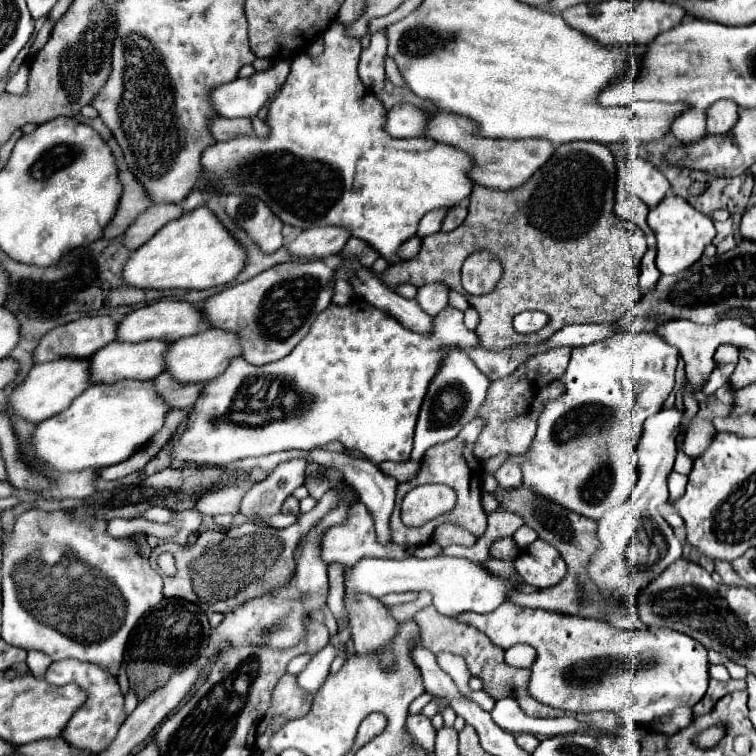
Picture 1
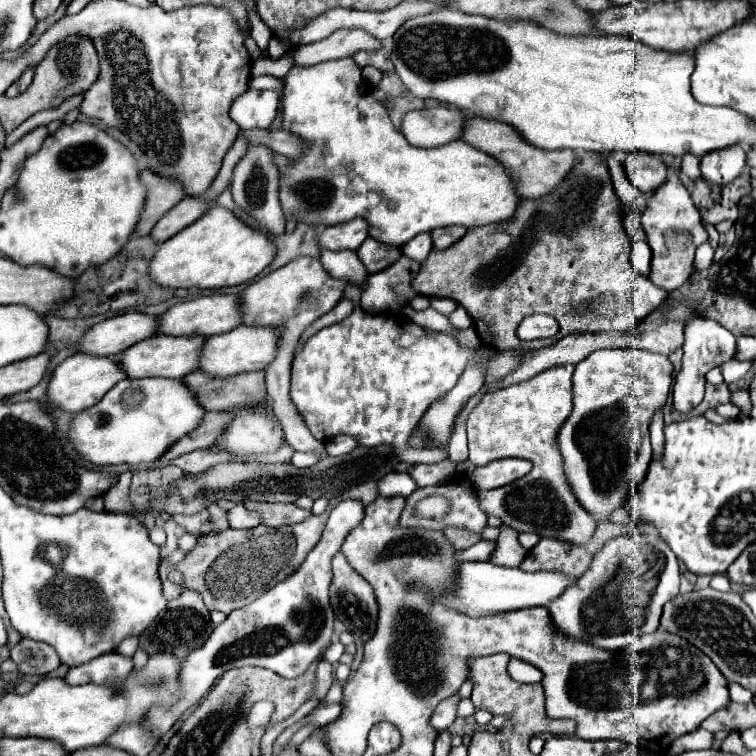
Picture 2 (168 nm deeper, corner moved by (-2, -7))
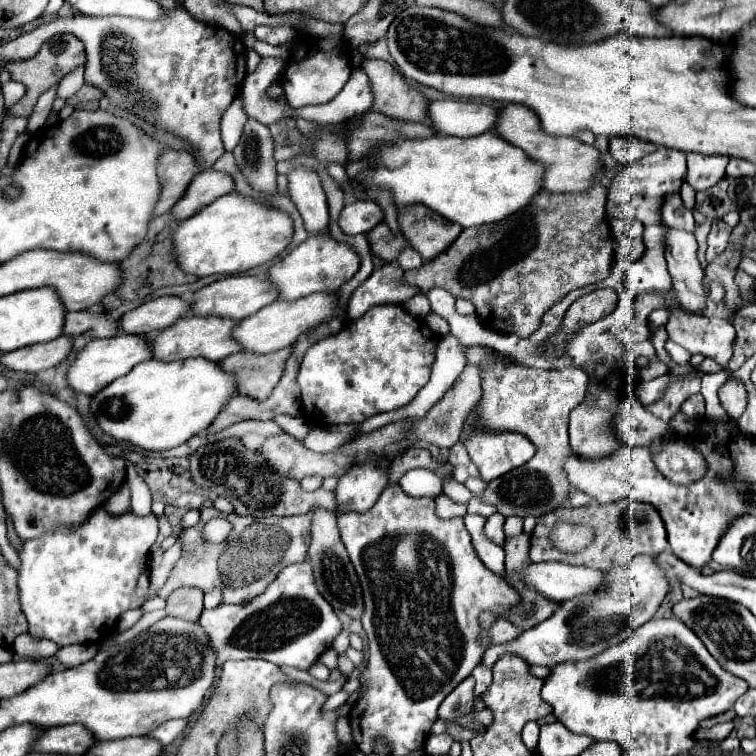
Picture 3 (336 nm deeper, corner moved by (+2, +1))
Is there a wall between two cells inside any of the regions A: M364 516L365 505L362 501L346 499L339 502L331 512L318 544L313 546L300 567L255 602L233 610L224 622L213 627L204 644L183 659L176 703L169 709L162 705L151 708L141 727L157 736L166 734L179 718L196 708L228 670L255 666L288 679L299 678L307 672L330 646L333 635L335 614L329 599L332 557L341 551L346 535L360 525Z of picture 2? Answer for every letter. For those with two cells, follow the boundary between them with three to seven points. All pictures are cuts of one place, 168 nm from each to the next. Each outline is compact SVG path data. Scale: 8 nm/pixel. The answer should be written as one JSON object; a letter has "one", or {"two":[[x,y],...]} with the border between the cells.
{"A":"one"}

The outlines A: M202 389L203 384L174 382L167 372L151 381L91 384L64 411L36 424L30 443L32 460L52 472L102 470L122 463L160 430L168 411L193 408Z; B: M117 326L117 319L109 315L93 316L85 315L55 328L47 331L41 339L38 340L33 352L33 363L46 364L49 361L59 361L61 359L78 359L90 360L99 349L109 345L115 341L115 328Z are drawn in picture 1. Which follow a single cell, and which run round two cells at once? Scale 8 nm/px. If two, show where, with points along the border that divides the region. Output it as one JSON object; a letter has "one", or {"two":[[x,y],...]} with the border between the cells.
{"A":{"two":[[153,380],[152,384],[156,394],[171,408]]},"B":"one"}

